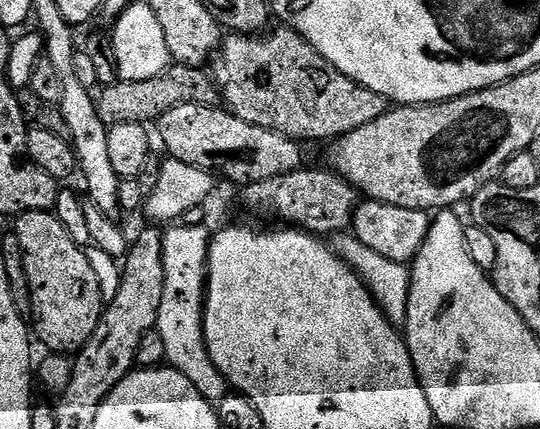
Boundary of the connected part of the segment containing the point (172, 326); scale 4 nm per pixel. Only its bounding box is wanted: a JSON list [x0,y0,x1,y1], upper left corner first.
[155,225,230,406]

